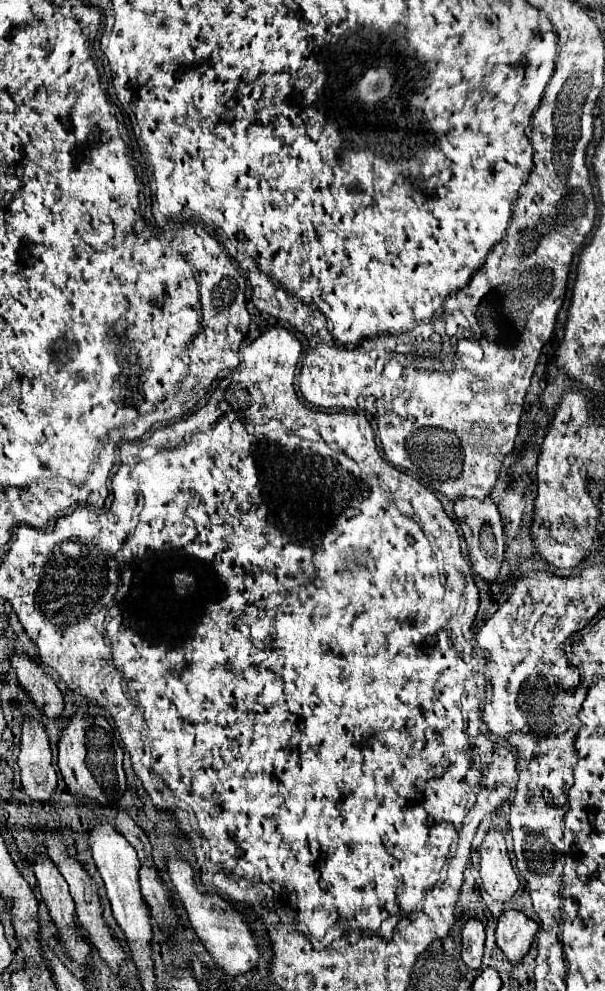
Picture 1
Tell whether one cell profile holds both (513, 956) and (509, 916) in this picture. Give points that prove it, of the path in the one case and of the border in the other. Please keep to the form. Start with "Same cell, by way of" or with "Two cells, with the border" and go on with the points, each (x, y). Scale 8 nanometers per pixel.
Same cell, by way of (523, 930)

